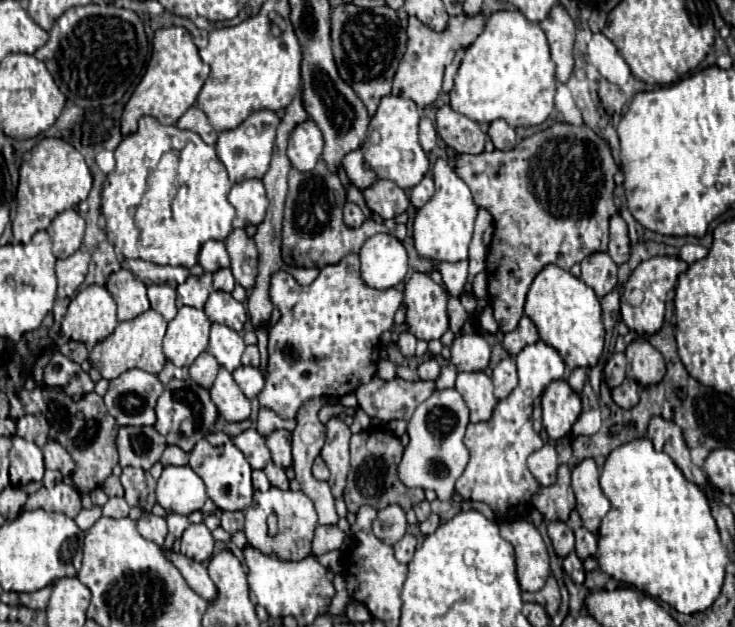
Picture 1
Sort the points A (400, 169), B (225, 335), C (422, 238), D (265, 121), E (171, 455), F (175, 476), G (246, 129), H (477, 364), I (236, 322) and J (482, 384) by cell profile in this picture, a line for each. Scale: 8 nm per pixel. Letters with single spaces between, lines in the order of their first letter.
A
B
C
D G
E
F
H
I
J

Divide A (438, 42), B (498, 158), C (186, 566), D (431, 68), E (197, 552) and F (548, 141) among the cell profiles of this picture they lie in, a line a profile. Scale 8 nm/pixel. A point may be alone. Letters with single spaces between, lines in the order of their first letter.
A D
B F
C
E

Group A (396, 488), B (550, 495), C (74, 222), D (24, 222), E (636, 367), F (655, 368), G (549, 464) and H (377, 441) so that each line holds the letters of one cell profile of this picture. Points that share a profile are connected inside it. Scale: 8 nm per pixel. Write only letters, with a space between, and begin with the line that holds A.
A H
B
C
D
E F
G

